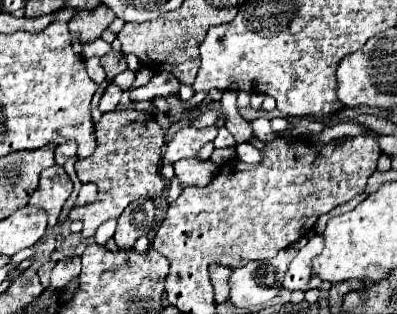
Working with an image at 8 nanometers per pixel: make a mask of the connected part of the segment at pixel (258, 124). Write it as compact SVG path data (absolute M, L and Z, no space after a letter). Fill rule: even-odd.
M265 117L263 119L255 119L255 121L251 121L251 125L255 129L255 137L257 139L261 139L265 143L277 139L277 133L271 129L271 121L269 119L265 119Z

